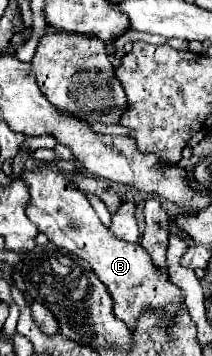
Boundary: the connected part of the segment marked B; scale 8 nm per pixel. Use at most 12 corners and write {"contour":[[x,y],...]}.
{"contour":[[47,166],[25,170],[27,218],[91,264],[129,330],[173,318],[183,290],[141,244],[115,238]]}

